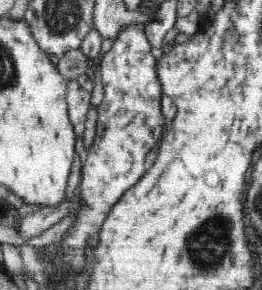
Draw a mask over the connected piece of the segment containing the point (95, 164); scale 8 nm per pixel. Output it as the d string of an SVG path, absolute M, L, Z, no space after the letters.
M137 24L127 28L115 40L112 49L97 61L105 97L101 105L97 107L96 136L87 153L87 159L81 167L81 191L79 194L81 196L81 206L77 209L76 218L63 236L64 241L61 244L64 253L61 255L60 264L66 265L67 269L74 271L74 273L86 272L86 261L88 259L86 259L85 251L86 247L89 246L90 239L97 239L96 237L102 229L102 223L106 221L110 209L145 174L148 151L152 151L158 145L168 125L161 111L161 98L164 93L156 73L157 60L150 52L152 46L146 38L144 27L145 24Z

